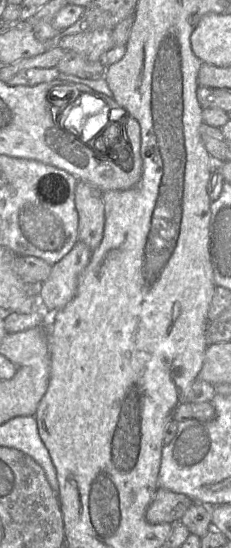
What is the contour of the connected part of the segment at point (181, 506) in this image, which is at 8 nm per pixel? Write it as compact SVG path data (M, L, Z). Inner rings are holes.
M159 487L146 510L145 518L150 524L175 523L192 504L194 501L188 496Z

